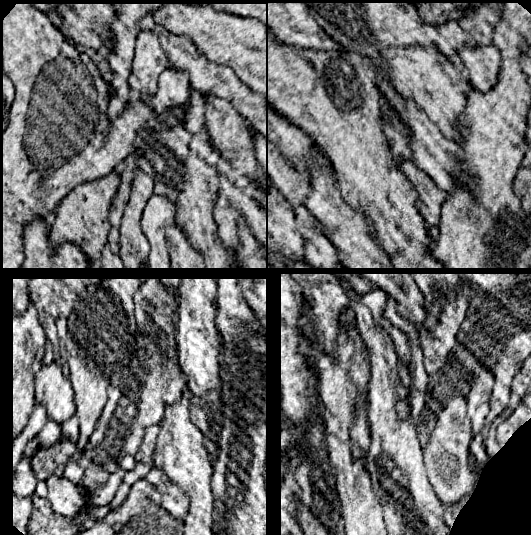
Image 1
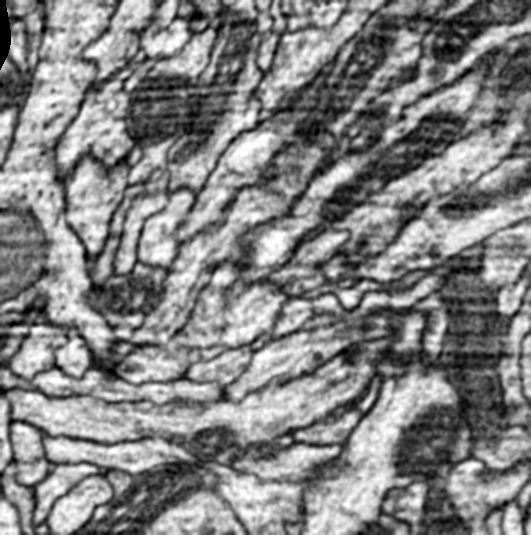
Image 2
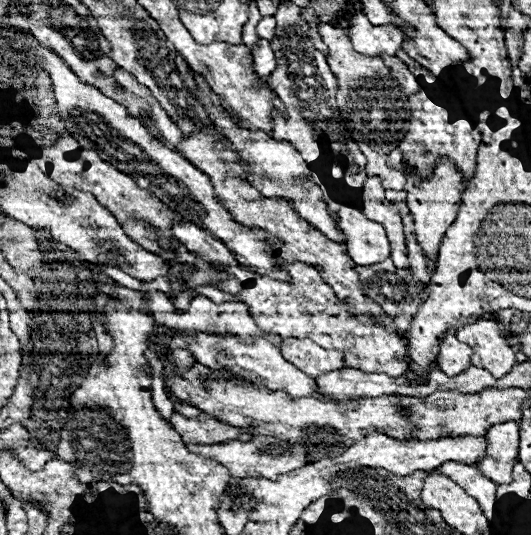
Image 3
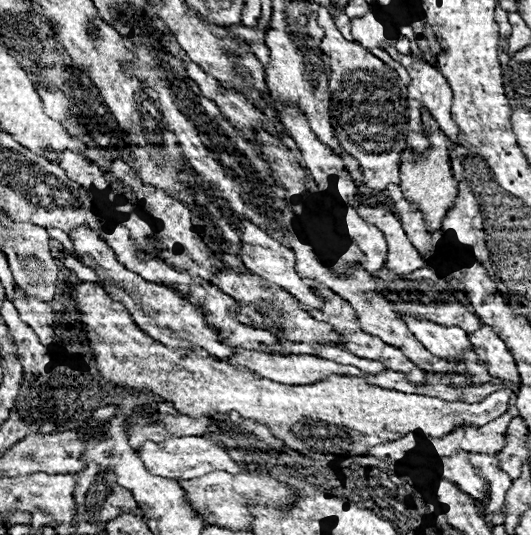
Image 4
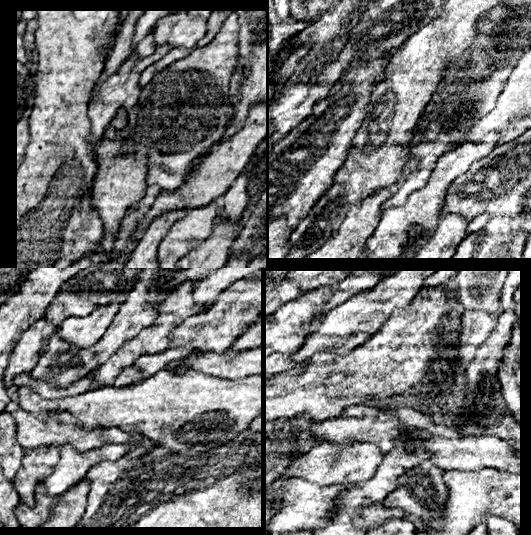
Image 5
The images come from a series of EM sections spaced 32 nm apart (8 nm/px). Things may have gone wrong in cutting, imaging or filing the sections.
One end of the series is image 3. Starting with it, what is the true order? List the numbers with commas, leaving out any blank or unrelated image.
3, 2, 1, 4, 5

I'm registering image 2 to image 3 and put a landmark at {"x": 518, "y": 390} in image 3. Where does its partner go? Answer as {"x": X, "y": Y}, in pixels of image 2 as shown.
{"x": 9, "y": 391}

